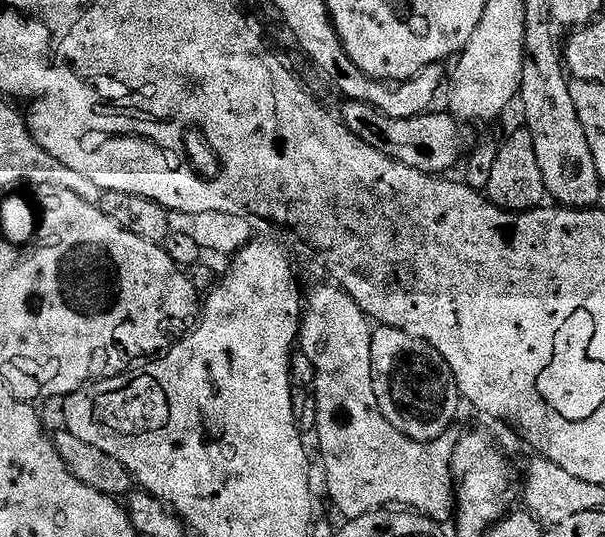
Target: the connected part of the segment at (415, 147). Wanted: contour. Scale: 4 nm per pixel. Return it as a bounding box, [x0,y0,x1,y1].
[341,100,468,175]

